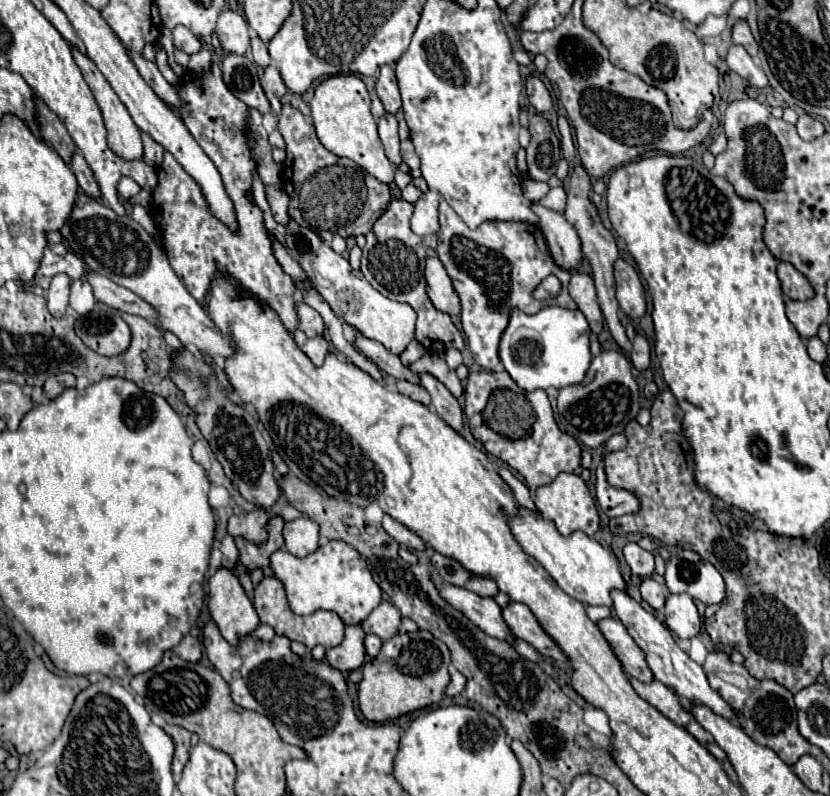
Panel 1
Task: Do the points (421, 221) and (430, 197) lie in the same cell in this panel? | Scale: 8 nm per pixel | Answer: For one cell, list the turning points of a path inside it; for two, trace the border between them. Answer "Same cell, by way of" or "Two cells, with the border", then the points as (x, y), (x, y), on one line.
Same cell, by way of (427, 217)

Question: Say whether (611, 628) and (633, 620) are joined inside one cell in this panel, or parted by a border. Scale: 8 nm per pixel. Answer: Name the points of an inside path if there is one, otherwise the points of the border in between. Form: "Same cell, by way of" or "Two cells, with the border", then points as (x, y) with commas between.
Two cells, with the border (613, 615), (624, 624), (636, 645), (644, 652), (646, 661), (652, 670), (653, 678)

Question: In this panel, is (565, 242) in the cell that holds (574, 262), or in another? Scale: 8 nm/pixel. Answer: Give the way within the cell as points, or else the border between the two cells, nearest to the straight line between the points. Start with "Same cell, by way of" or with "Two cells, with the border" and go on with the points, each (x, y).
Same cell, by way of (570, 252)

